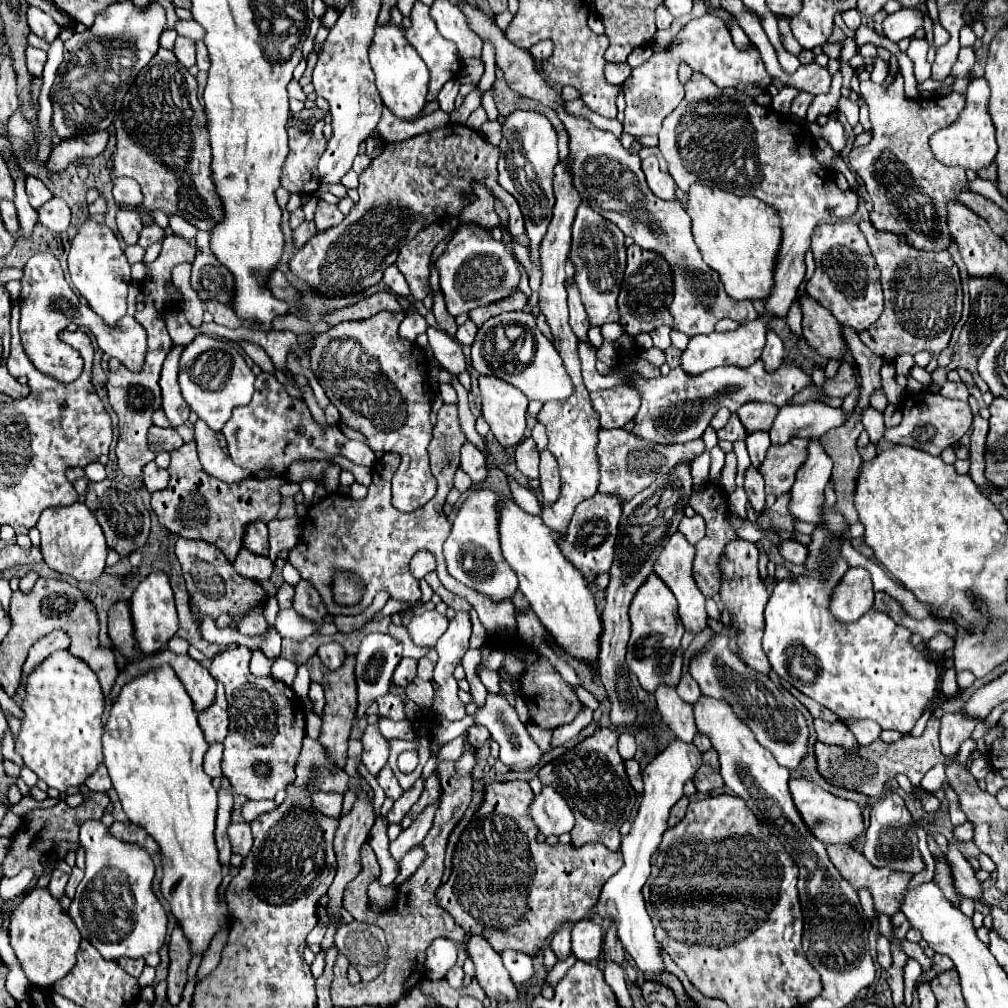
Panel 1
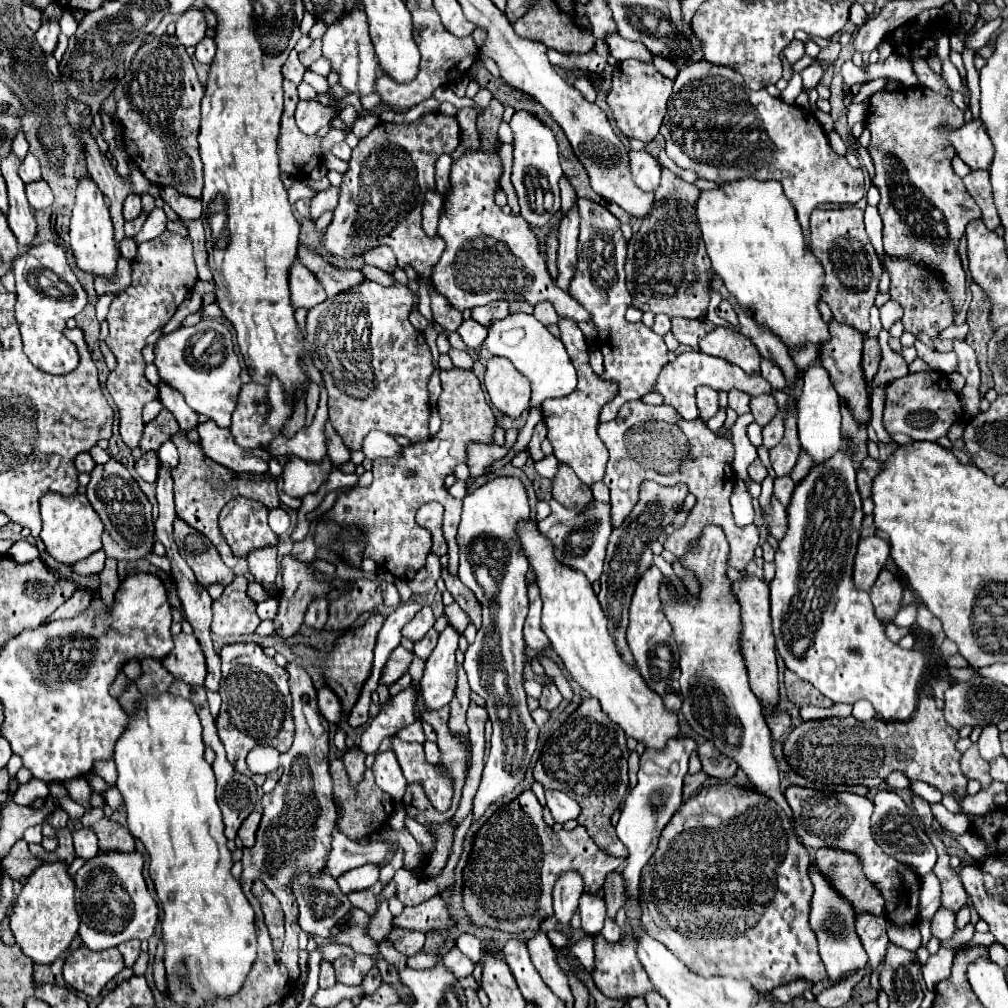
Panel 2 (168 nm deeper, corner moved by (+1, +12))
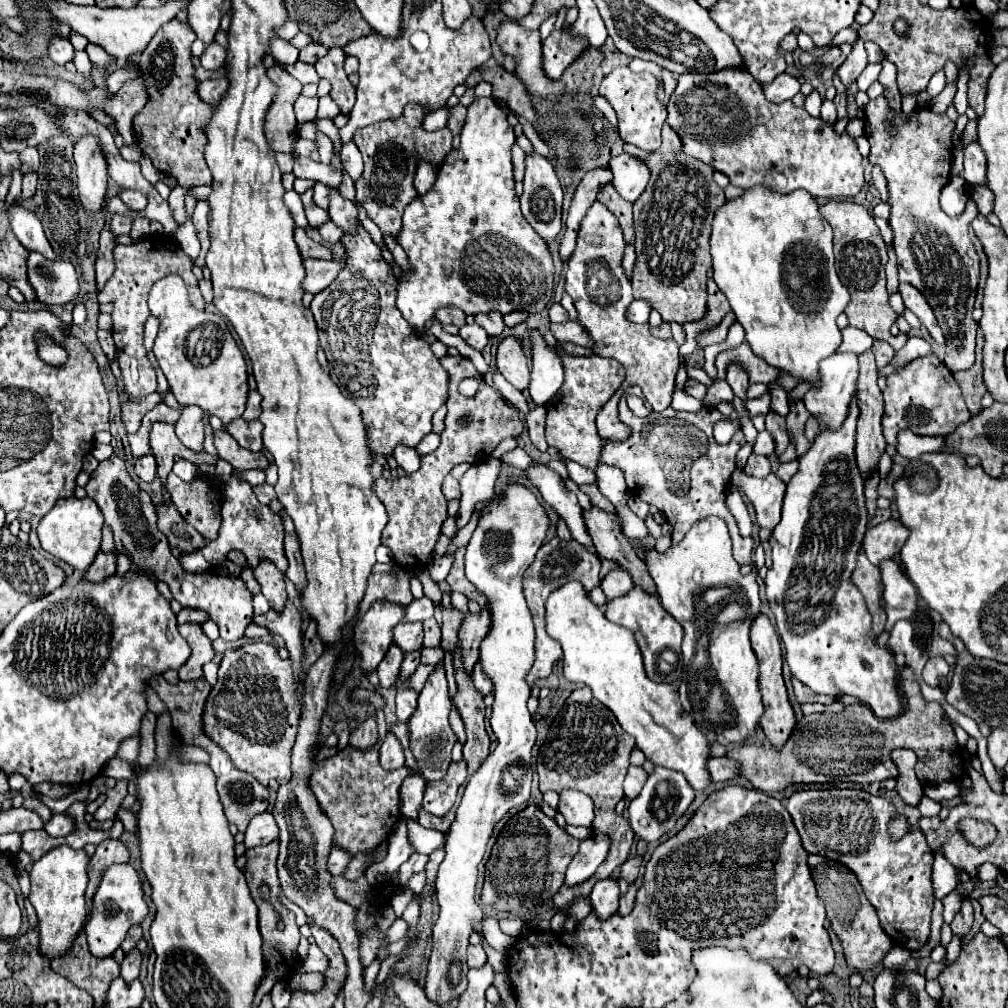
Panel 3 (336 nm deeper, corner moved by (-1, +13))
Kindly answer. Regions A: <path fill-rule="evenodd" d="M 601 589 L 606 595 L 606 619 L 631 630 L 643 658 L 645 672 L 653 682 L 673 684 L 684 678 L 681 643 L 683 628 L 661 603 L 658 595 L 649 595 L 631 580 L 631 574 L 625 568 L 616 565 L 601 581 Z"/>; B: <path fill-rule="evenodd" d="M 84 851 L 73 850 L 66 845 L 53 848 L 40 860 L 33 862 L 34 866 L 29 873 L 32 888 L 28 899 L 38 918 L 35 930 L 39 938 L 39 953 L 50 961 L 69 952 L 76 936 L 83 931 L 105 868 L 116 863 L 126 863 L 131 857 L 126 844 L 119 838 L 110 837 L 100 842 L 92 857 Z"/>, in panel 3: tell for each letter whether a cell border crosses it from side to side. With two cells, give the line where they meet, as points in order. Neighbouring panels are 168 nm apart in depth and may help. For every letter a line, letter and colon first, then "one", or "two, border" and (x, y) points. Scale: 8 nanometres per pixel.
A: two, border (634, 584), (624, 595), (611, 599), (607, 603)
B: two, border (90, 857), (86, 864), (88, 881), (84, 893), (85, 902), (90, 909)

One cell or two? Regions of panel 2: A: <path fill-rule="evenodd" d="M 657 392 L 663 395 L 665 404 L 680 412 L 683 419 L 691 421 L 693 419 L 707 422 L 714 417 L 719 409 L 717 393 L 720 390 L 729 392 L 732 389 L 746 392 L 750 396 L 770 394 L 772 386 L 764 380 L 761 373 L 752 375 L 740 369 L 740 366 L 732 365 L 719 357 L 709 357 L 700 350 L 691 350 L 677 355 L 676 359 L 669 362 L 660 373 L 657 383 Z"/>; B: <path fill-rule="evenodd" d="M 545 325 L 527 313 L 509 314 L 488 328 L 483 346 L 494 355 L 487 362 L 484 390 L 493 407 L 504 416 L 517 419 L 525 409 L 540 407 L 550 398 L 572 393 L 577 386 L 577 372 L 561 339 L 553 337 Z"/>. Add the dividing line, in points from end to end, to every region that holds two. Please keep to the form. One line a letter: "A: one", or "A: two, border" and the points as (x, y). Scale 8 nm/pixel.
A: two, border (716, 392), (710, 386), (704, 384), (695, 390), (699, 417)
B: two, border (494, 356), (501, 355), (506, 357), (529, 381), (531, 390), (527, 405), (529, 407)

